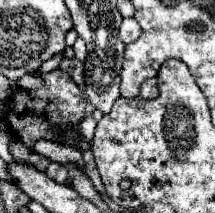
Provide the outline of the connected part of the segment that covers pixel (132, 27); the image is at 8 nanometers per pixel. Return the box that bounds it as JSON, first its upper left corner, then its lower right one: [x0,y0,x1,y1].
[118,18,142,44]

